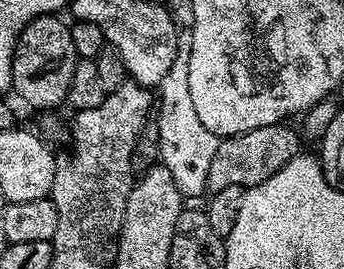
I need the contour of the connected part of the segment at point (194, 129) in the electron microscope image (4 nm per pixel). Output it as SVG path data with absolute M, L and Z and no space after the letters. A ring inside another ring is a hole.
M190 29L178 31L176 40L176 58L171 62L171 69L157 87L157 120L159 136L159 160L171 173L171 178L184 199L195 198L206 193L207 171L211 168L212 157L220 142L217 134L208 131L199 121L188 87L190 71L191 40Z

